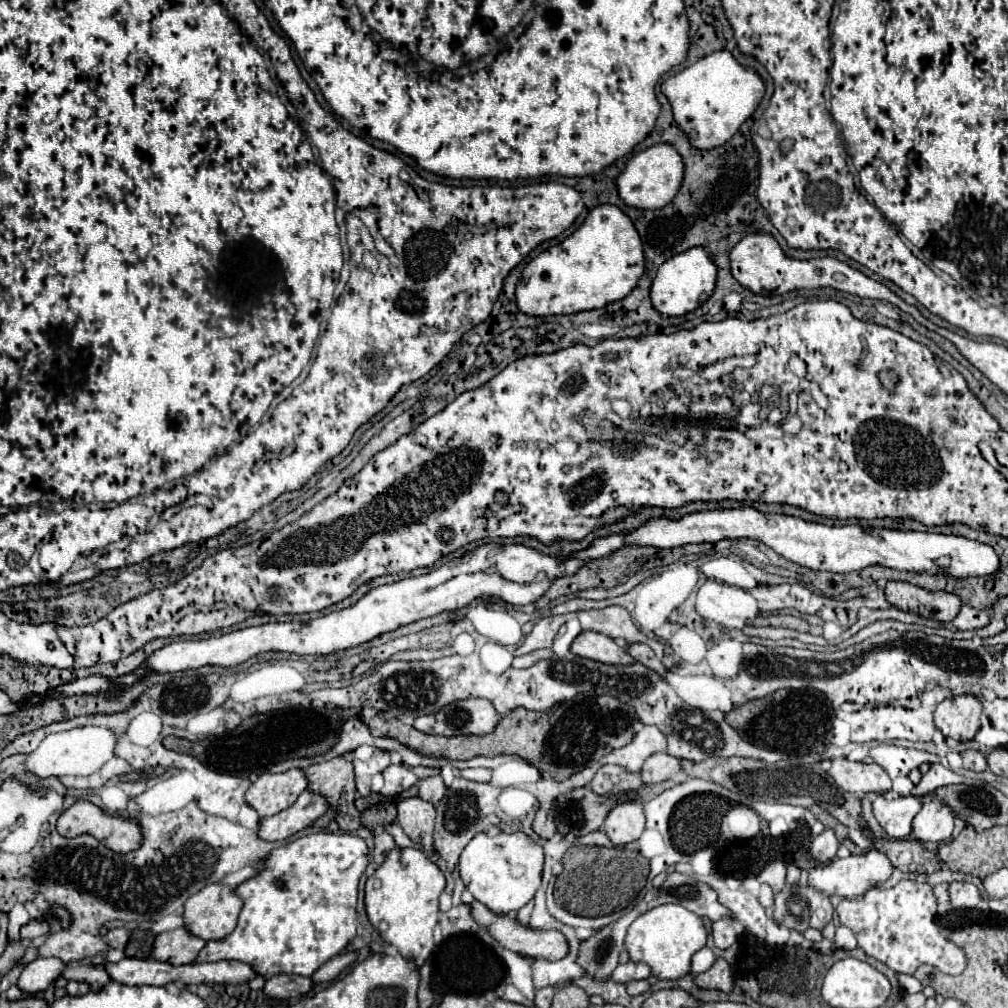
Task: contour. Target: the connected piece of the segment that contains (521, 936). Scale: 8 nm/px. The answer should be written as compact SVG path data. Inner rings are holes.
M479 901L471 903L471 915L497 939L499 945L509 951L523 953L533 959L561 959L563 955L567 955L567 941L563 935L559 935L559 931L531 931L531 927L519 925L507 915L491 913Z

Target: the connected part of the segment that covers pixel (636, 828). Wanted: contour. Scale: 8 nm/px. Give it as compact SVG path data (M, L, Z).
M639 801L619 803L605 819L605 833L613 845L627 845L637 841L645 829L645 813Z

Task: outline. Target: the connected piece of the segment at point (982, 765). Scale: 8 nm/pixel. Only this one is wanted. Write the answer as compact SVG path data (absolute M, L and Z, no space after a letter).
M965 751L961 753L963 757L963 767L965 769L971 769L971 771L985 771L987 769L987 761L985 761L985 755L981 751Z

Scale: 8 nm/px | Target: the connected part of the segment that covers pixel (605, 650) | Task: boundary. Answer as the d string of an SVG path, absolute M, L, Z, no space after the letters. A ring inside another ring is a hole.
M585 631L577 635L577 639L571 645L571 653L585 659L599 661L599 663L607 663L607 665L633 665L635 663L635 659L627 651L623 651L611 637L603 633L595 633L595 631Z

